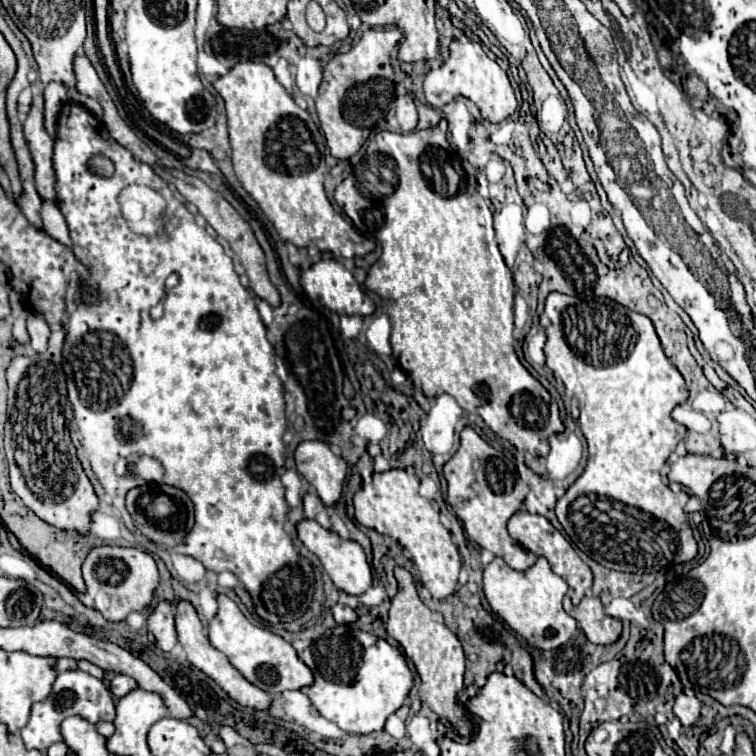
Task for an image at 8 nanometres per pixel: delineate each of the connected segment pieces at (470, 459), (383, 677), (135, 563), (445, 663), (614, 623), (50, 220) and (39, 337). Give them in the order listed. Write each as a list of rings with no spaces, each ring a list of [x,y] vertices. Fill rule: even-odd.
[[[464,428],[460,434],[458,452],[444,464],[444,478],[448,482],[448,502],[470,540],[474,540],[480,548],[490,550],[494,556],[504,558],[512,570],[522,572],[534,566],[536,556],[514,542],[506,530],[510,516],[516,514],[524,504],[528,486],[514,470],[510,470],[502,452],[488,446],[472,428]]]
[[[338,626],[320,636],[300,658],[314,674],[314,684],[304,686],[302,692],[326,720],[338,724],[348,734],[382,730],[386,718],[402,706],[414,684],[412,672],[398,648],[352,626]]]
[[[94,546],[82,564],[86,592],[78,594],[82,604],[96,608],[106,620],[122,622],[130,612],[144,610],[158,586],[158,568],[148,552],[120,546]]]
[[[396,566],[394,574],[398,580],[398,592],[392,598],[390,616],[385,623],[386,632],[390,638],[394,638],[404,648],[406,658],[414,662],[422,678],[420,700],[428,704],[430,710],[434,710],[438,716],[456,724],[458,722],[456,696],[464,688],[466,670],[466,655],[462,650],[462,644],[456,638],[456,634],[450,628],[446,628],[446,624],[440,622],[440,618],[432,614],[432,610],[418,598],[410,572],[402,566]]]
[[[586,596],[578,606],[568,606],[568,614],[580,624],[582,632],[592,644],[612,644],[622,634],[622,622],[604,614],[600,598]]]
[[[44,200],[43,230],[46,234],[50,234],[52,238],[56,238],[58,242],[62,242],[68,248],[72,248],[72,240],[70,240],[70,232],[68,232],[66,220],[62,218],[62,212],[60,212],[56,202]]]
[[[30,314],[28,316],[28,334],[30,334],[30,346],[42,354],[48,348],[48,338],[50,338],[50,328],[46,320],[40,314]]]

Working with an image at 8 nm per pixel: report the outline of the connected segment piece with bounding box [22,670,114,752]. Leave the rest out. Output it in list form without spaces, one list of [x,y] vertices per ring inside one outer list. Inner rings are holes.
[[[70,670],[70,672],[58,672],[58,678],[54,682],[52,694],[44,700],[32,706],[30,722],[22,728],[22,740],[26,748],[36,748],[40,752],[46,752],[46,748],[52,742],[62,740],[60,736],[60,722],[66,716],[80,714],[82,718],[90,722],[102,722],[102,720],[112,720],[114,718],[114,700],[110,690],[104,686],[102,680],[84,674],[82,670]]]

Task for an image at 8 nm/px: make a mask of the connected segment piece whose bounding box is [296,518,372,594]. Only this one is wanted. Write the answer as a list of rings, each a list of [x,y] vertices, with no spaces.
[[[308,518],[300,520],[296,524],[296,528],[298,528],[298,538],[302,540],[302,544],[320,558],[324,570],[328,572],[328,576],[332,578],[332,582],[338,590],[342,590],[346,594],[362,594],[368,590],[368,586],[372,584],[372,570],[370,570],[370,566],[366,562],[366,554],[358,542],[344,540],[336,532],[326,530],[316,520],[308,520]]]

